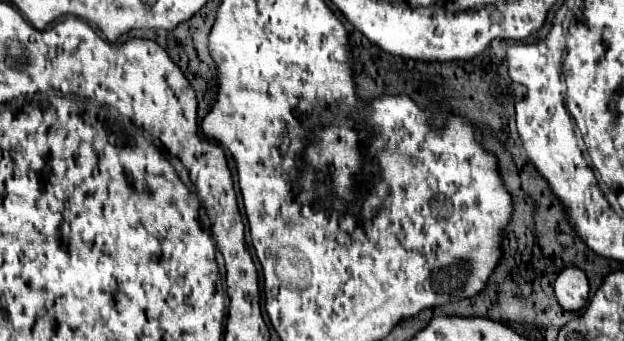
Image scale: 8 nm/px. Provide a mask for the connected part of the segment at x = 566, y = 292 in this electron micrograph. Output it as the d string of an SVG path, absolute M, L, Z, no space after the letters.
M565 266L555 280L555 298L565 310L581 310L589 296L589 282L581 268Z

